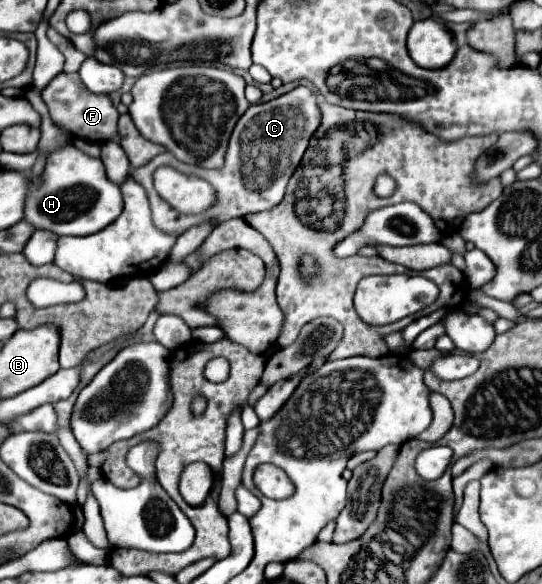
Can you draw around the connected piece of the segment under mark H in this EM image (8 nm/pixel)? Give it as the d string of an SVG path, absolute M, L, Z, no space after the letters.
M74 145L50 151L46 157L46 167L36 185L30 179L24 221L34 229L54 231L56 235L92 235L106 225L110 225L122 213L122 195L116 183L110 183L104 163L98 157L90 157L76 149Z

